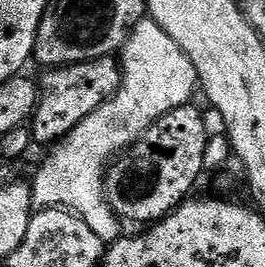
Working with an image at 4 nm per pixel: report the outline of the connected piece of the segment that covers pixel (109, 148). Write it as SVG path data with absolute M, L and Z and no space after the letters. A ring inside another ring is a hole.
M153 19L137 22L122 46L122 56L121 79L114 96L50 149L51 157L40 166L35 180L30 181L32 201L40 209L66 208L74 212L107 246L121 236L121 220L107 205L105 191L105 173L111 161L140 140L149 126L169 114L169 110L192 103L191 95L197 92L193 62Z

